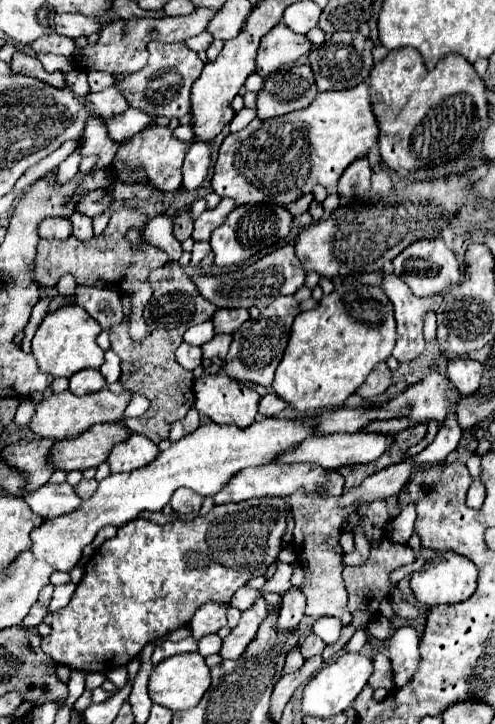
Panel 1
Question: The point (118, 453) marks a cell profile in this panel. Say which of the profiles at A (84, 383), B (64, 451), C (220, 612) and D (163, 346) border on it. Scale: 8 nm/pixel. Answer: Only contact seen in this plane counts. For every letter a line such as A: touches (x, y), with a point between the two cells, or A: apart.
A: apart
B: touches (116, 444)
C: apart
D: touches (146, 437)

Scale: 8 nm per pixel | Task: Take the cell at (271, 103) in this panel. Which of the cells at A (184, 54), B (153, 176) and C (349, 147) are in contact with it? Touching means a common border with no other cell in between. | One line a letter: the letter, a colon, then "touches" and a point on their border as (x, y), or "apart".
A: apart
B: apart
C: touches (290, 112)

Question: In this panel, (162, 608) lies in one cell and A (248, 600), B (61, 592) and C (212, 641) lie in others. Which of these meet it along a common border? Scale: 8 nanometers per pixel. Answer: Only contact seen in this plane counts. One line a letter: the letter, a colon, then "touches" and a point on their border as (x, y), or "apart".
A: touches (236, 591)
B: touches (68, 602)
C: apart

